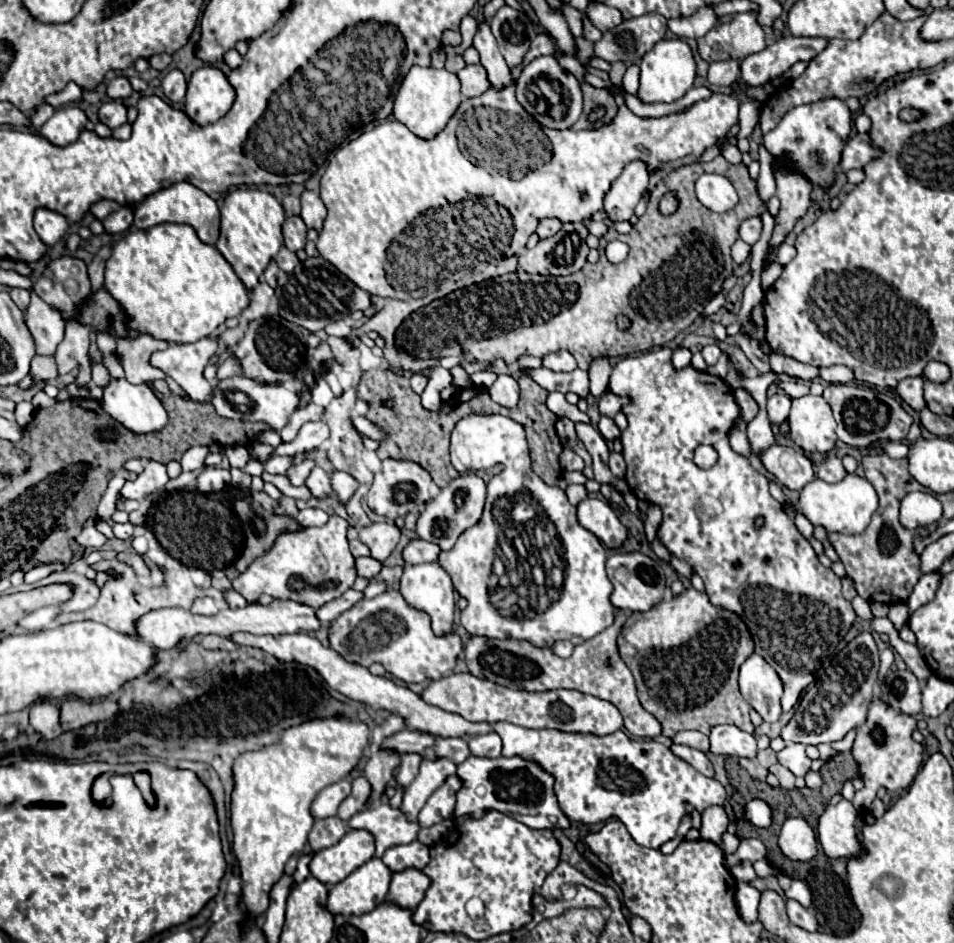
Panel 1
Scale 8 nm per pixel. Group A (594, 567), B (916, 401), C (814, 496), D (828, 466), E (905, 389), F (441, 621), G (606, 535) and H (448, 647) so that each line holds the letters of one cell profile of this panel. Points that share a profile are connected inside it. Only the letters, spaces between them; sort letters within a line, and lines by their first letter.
A
B E
C
D
F
G
H

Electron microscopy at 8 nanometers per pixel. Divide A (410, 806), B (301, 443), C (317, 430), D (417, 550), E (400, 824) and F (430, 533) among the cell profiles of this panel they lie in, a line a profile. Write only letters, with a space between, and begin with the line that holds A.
A
B C
D
E
F

